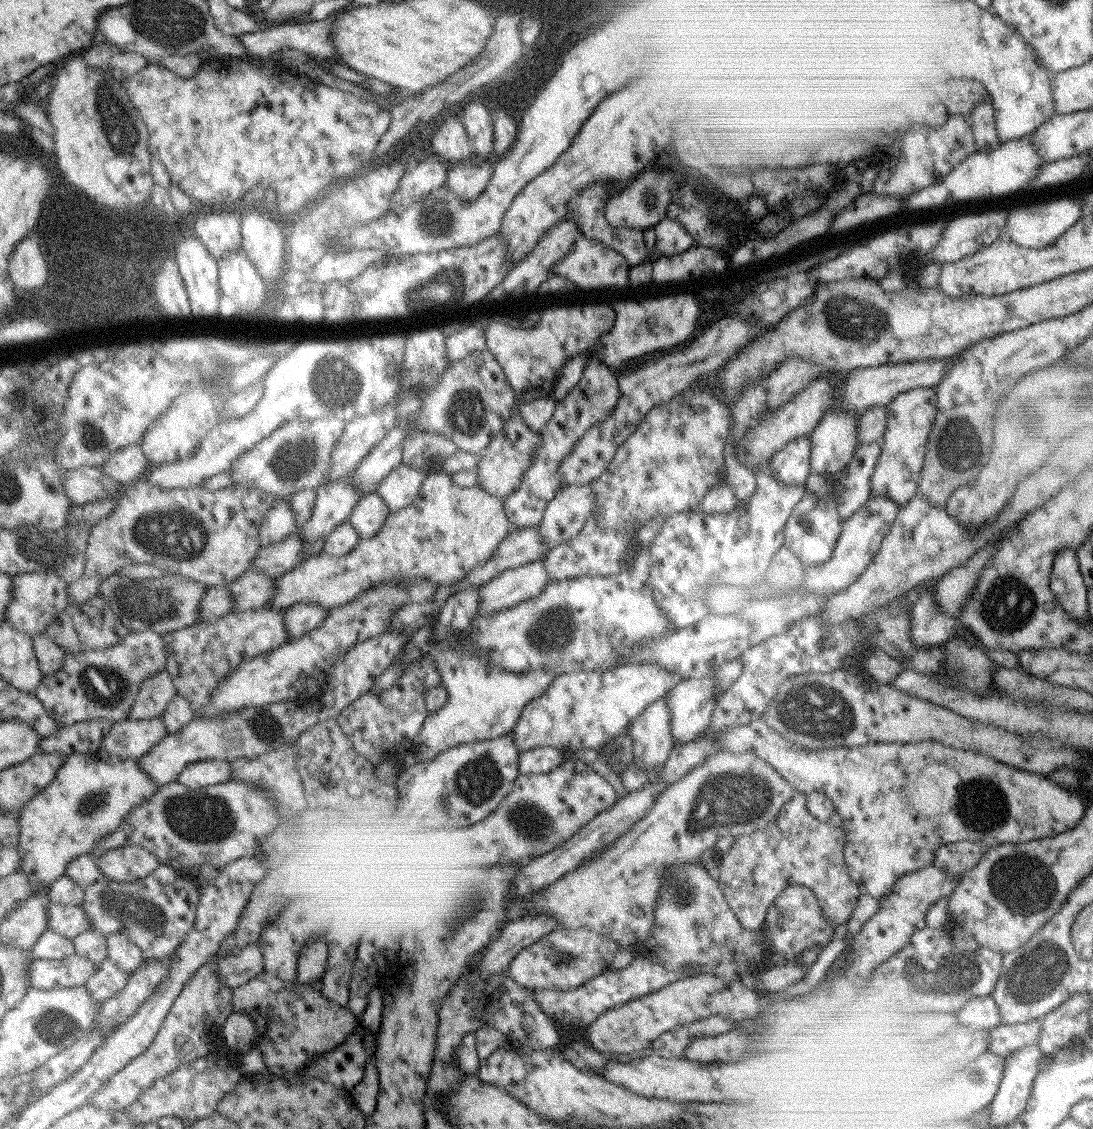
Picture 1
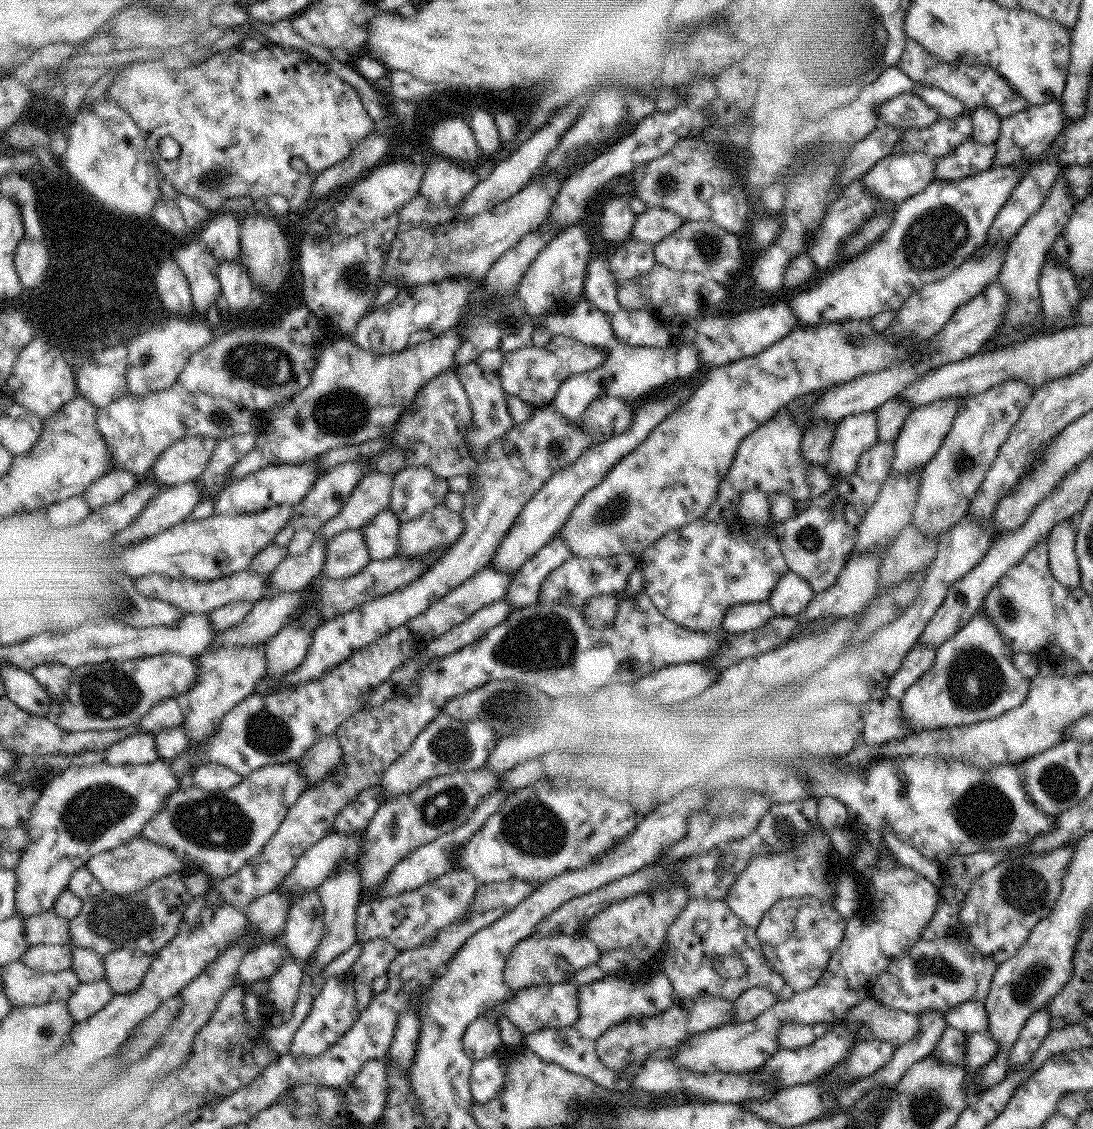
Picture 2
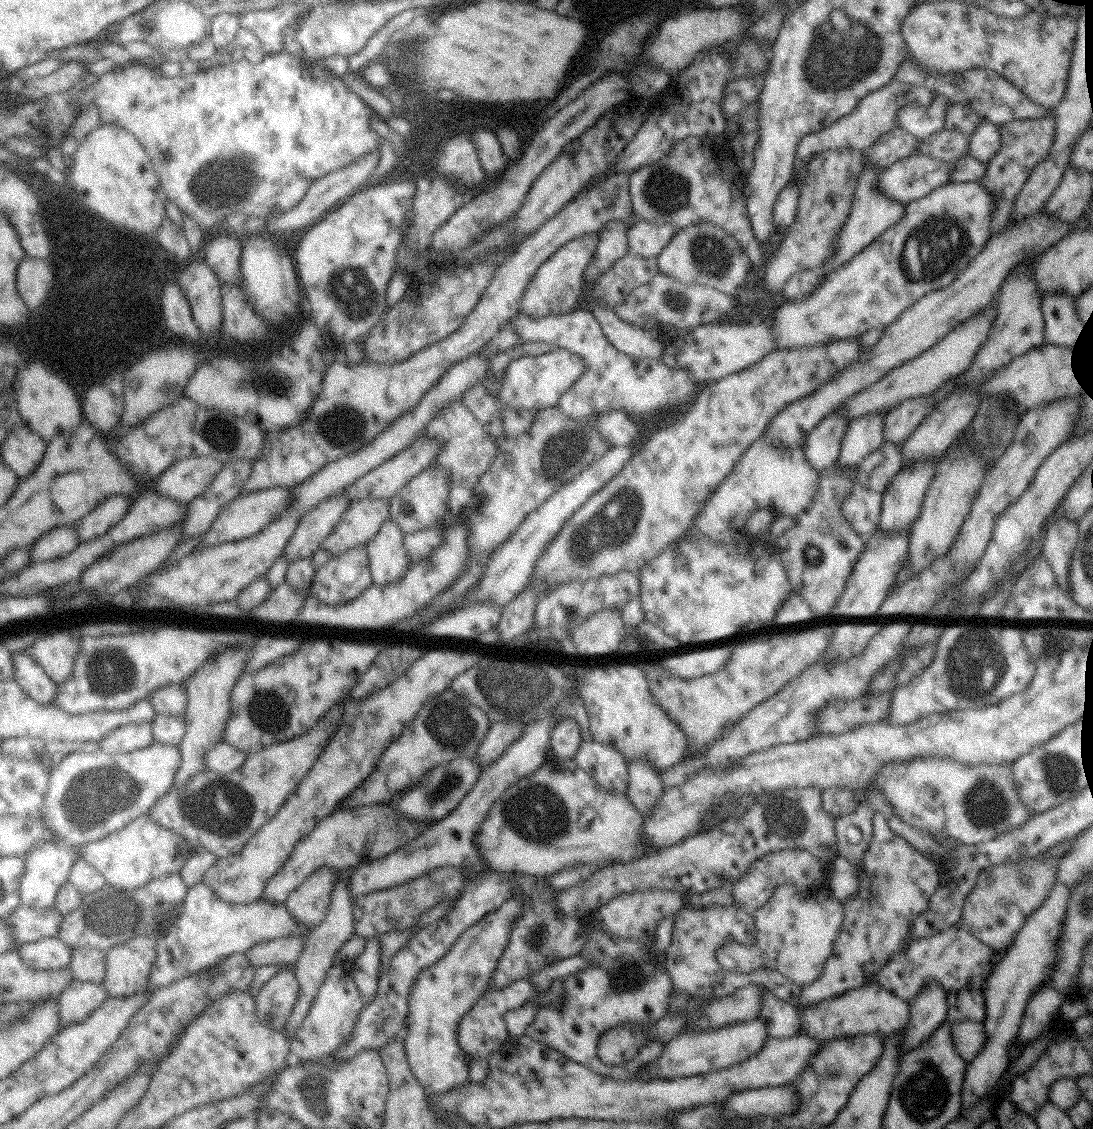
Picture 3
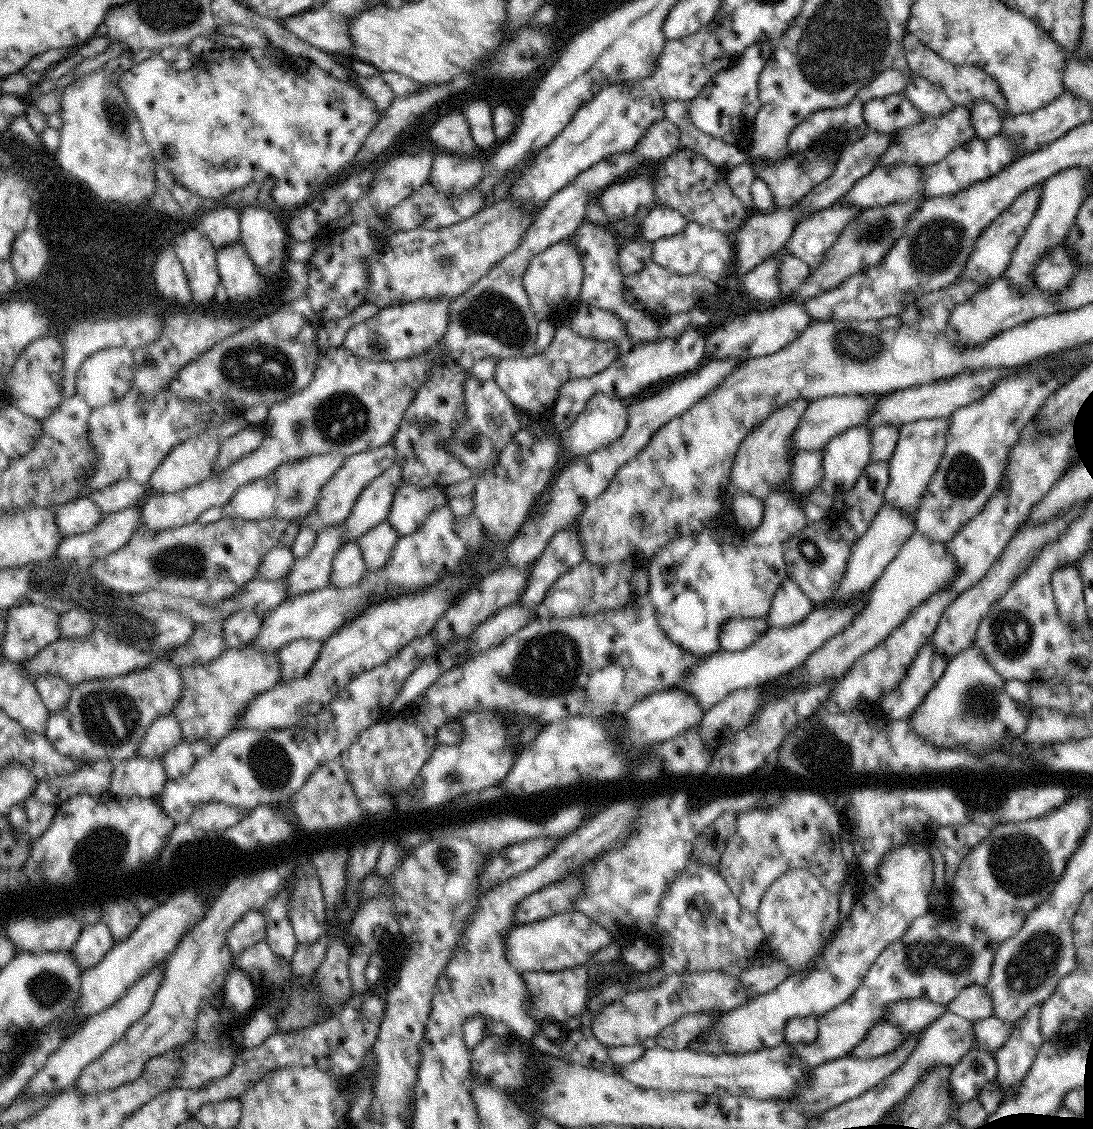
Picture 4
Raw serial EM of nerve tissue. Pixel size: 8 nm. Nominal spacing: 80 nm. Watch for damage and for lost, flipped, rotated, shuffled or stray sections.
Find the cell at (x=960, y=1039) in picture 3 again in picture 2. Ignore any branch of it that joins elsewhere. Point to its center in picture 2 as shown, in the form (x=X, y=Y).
(x=979, y=1047)

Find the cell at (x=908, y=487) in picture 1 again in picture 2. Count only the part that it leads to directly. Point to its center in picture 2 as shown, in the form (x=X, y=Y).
(x=925, y=428)

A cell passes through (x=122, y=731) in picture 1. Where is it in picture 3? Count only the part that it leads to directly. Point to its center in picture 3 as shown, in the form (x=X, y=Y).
(x=128, y=739)

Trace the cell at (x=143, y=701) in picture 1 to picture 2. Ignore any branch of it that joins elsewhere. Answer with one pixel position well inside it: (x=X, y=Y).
(x=166, y=715)

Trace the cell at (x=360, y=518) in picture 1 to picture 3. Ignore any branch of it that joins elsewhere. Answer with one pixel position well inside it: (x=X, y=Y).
(x=386, y=555)

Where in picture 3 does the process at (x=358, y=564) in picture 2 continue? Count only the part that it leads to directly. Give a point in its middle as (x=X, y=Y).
(x=341, y=581)

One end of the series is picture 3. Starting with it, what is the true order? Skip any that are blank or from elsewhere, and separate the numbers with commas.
3, 2, 4, 1

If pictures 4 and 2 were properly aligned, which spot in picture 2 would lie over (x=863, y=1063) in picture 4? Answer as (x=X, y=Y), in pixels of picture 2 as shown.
(x=864, y=1074)

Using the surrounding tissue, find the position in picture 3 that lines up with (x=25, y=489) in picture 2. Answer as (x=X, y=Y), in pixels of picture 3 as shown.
(x=25, y=511)

